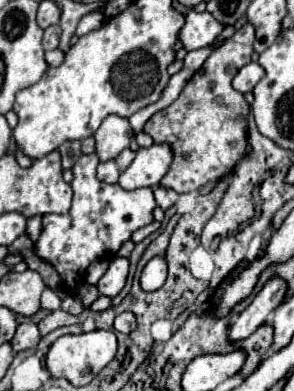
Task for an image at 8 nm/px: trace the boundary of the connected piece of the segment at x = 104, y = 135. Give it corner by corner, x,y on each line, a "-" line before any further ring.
118,115
106,117
98,127
98,131
94,133
96,155
100,157
100,161
114,159
122,149
130,145
132,135
134,131
126,117
118,117

